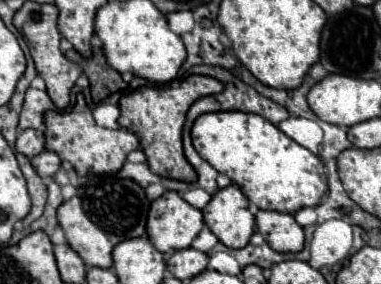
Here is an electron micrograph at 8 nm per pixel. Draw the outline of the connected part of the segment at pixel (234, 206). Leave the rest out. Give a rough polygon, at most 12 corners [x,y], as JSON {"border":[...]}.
{"border":[[236,184],[206,204],[206,226],[228,248],[254,234],[248,198]]}

